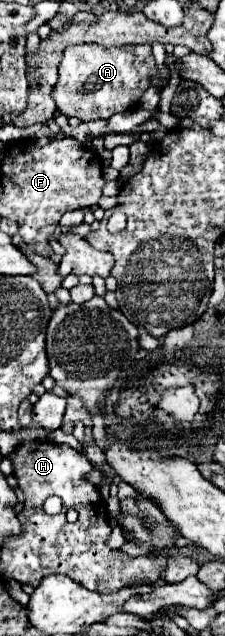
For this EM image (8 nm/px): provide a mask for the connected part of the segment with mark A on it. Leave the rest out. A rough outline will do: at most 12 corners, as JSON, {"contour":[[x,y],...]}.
{"contour":[[70,45],[58,111],[82,121],[138,107],[150,45]]}

